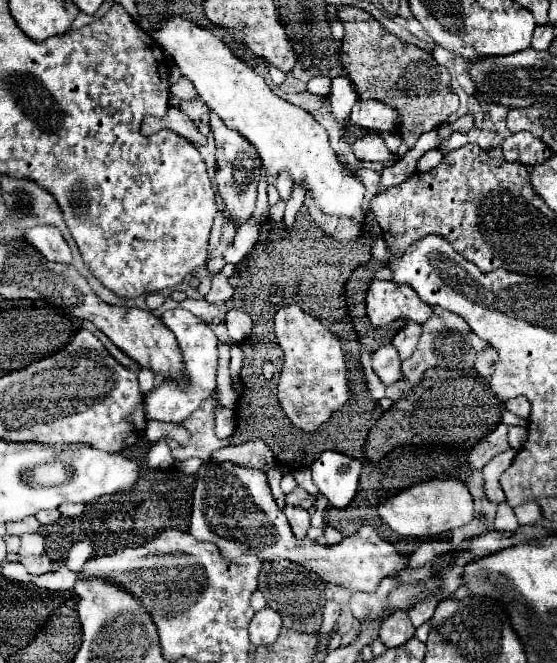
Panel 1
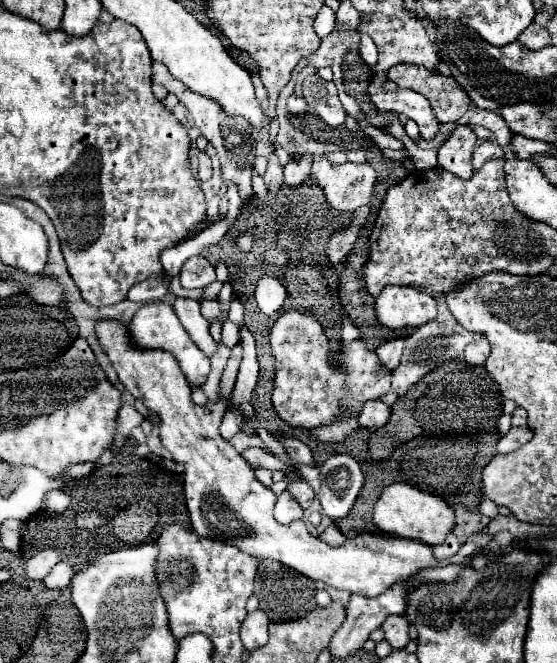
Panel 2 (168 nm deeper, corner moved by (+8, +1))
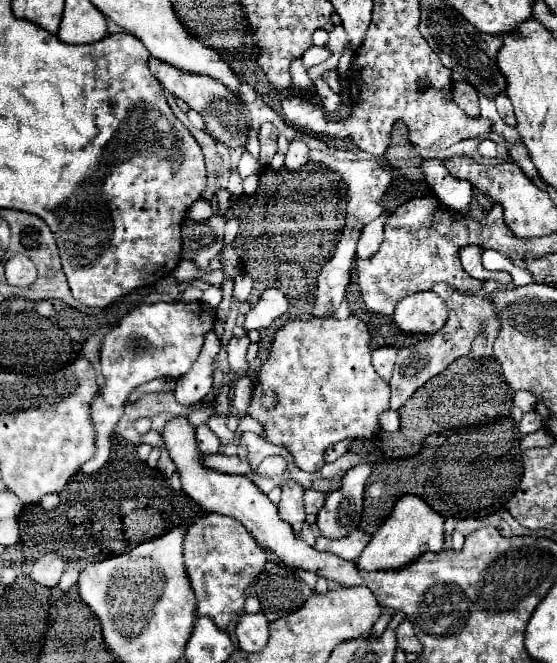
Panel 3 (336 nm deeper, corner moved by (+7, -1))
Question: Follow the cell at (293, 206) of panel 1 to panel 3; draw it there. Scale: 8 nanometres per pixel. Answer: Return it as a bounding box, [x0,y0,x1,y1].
[286,140,308,170]

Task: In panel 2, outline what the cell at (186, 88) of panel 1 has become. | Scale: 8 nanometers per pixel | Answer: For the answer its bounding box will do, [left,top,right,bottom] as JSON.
[151,62,255,200]

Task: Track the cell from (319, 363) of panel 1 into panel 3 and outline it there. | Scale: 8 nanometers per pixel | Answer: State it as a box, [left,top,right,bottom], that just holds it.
[248,318,390,472]

